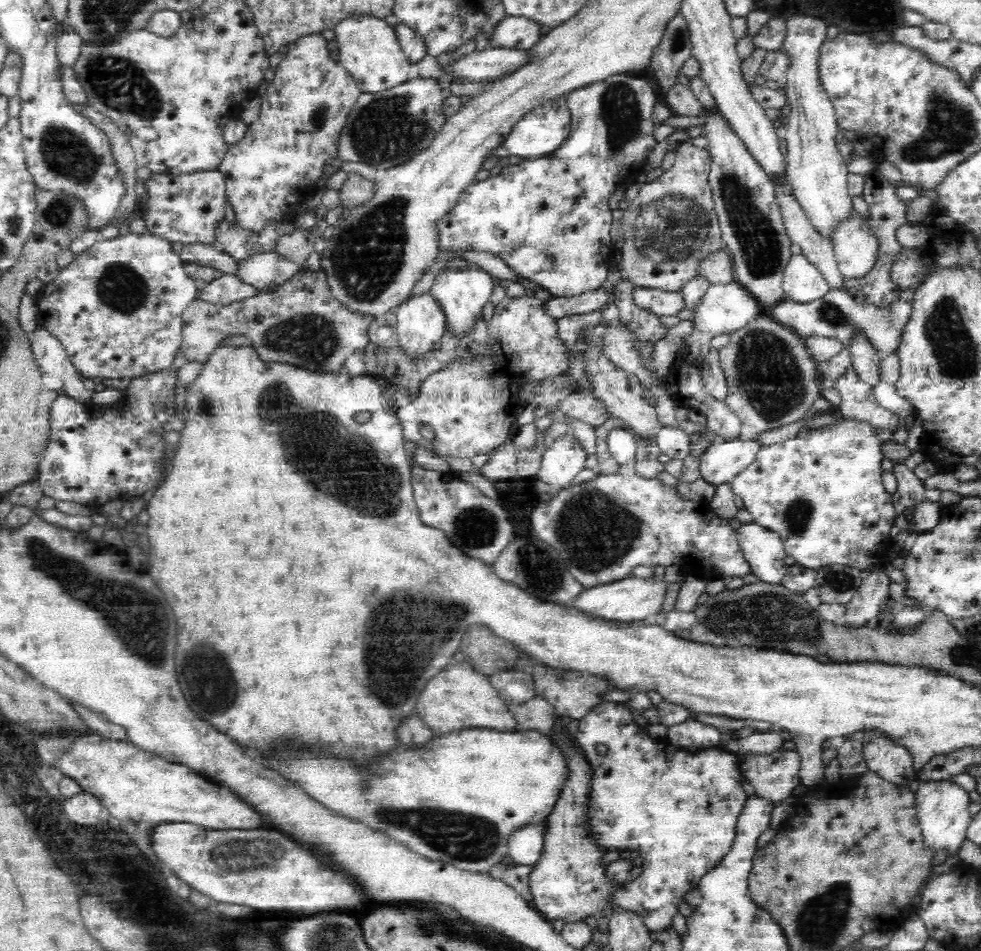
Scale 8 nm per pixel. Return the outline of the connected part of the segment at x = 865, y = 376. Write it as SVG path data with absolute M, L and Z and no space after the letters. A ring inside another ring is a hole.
M858 334L854 338L854 342L847 347L850 351L852 366L858 374L858 378L864 382L864 384L870 384L870 386L876 386L881 381L880 378L880 363L881 355L875 350L871 349L871 346L865 341L865 338Z

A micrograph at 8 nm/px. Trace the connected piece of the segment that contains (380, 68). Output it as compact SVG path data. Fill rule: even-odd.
M354 13L338 20L333 31L340 47L339 63L353 76L362 93L382 92L408 81L411 64L404 57L395 28L386 24L381 17L370 13Z

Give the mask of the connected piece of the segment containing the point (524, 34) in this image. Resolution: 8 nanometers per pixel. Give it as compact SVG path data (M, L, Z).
M504 16L490 33L488 46L490 49L508 48L528 51L542 38L541 26L534 21L518 16Z

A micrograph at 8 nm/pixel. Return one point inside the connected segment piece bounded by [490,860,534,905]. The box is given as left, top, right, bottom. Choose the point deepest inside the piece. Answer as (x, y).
(515, 875)

